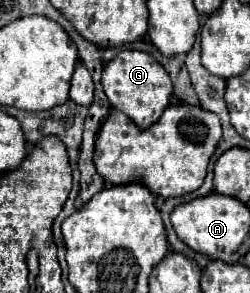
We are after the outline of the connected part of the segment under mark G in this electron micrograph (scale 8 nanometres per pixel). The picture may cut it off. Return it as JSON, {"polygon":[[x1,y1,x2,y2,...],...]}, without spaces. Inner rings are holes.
{"polygon":[[119,51,103,69,103,89,115,109,123,111,139,129,145,129,153,125,169,105,171,79,149,53]]}

